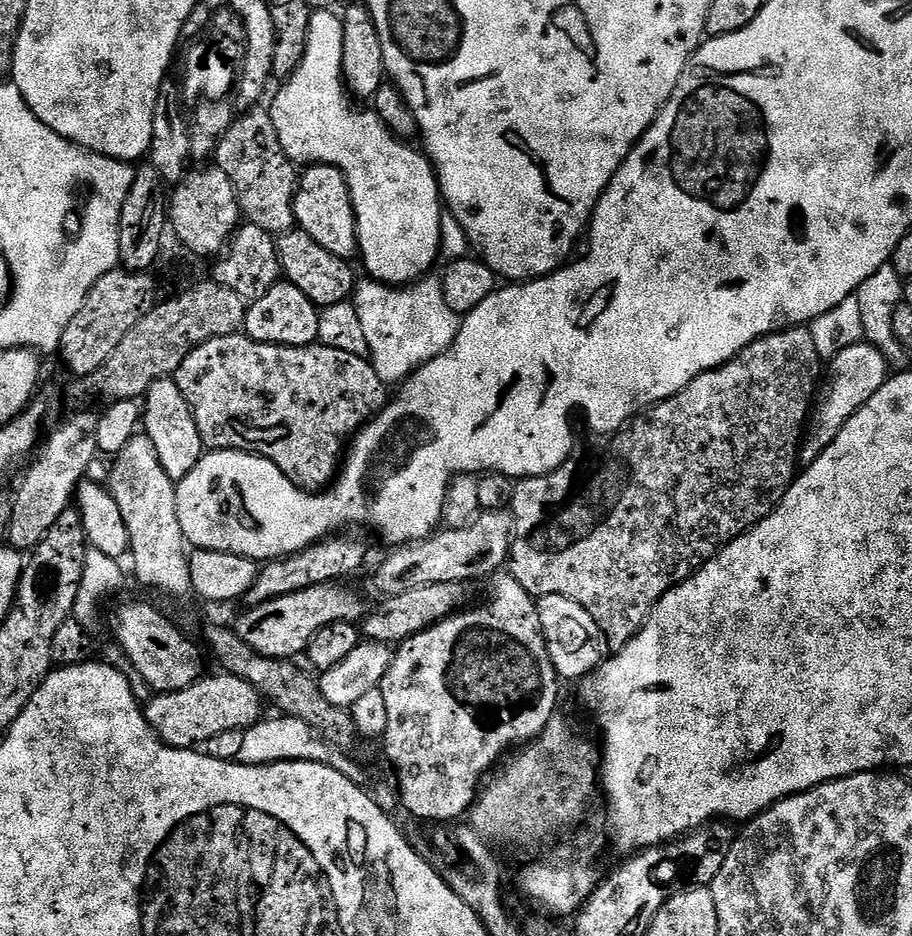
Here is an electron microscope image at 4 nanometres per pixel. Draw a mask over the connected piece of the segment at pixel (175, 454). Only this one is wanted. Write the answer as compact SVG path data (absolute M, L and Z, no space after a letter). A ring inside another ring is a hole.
M175 379L156 380L150 390L142 397L142 432L154 446L154 454L158 454L158 462L162 470L174 482L186 478L194 466L198 466L200 457L206 449L198 434L198 426L194 422L194 414L182 398L182 390L178 390Z

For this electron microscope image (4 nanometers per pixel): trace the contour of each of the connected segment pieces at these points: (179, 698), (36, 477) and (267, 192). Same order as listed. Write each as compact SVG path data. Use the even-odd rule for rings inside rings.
M219 675L197 679L195 684L186 686L186 690L162 692L151 697L153 700L143 709L144 719L162 743L172 748L196 750L216 736L243 733L262 719L260 692L254 690L250 682L242 682L242 678Z
M80 410L77 416L69 418L52 432L52 437L39 445L34 459L27 465L28 473L24 481L16 488L16 497L11 497L12 513L8 523L7 543L17 550L31 550L58 522L64 512L69 511L74 493L80 487L92 459L98 456L96 451L96 431L98 415L95 411Z
M257 106L233 119L216 148L214 164L230 178L243 219L269 234L283 234L293 231L296 224L292 201L298 187L298 172L277 142L271 115L262 109Z

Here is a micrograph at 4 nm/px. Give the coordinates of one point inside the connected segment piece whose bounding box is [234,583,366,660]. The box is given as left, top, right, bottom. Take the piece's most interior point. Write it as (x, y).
(282, 628)

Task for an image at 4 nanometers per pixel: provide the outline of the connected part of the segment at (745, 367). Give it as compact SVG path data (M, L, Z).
M801 326L798 328L786 328L783 332L772 332L768 336L764 336L760 340L756 340L750 346L746 346L736 355L736 359L728 361L727 364L723 364L721 368L715 368L709 372L703 372L698 378L694 378L688 385L684 387L681 392L671 396L669 400L663 400L660 404L654 404L651 408L640 413L634 420L629 420L619 432L615 433L607 441L608 453L604 457L600 456L588 456L585 460L576 460L577 458L569 458L568 461L560 468L555 468L553 472L548 472L545 476L530 476L521 479L519 483L513 487L510 493L510 501L512 500L512 508L510 507L510 515L512 518L512 548L508 552L508 563L506 565L507 571L510 575L519 582L523 588L526 589L533 598L539 598L542 596L565 596L570 598L574 602L578 602L578 606L582 606L585 611L590 614L590 618L596 624L599 635L604 636L610 643L616 644L615 646L623 646L628 644L635 638L640 632L641 626L648 621L648 616L652 613L652 609L656 607L656 603L664 597L668 591L675 588L677 584L680 584L685 578L692 575L696 569L701 568L704 563L708 561L708 557L713 555L717 550L729 544L731 540L747 532L748 529L760 520L766 519L773 508L779 504L780 499L788 492L789 486L791 486L793 480L798 475L798 461L800 458L800 445L802 443L802 437L806 431L806 425L810 415L810 409L814 403L814 397L816 389L818 387L818 372L816 376L816 367L822 364L822 358L818 354L816 347L814 346L814 340L812 333L807 327Z

